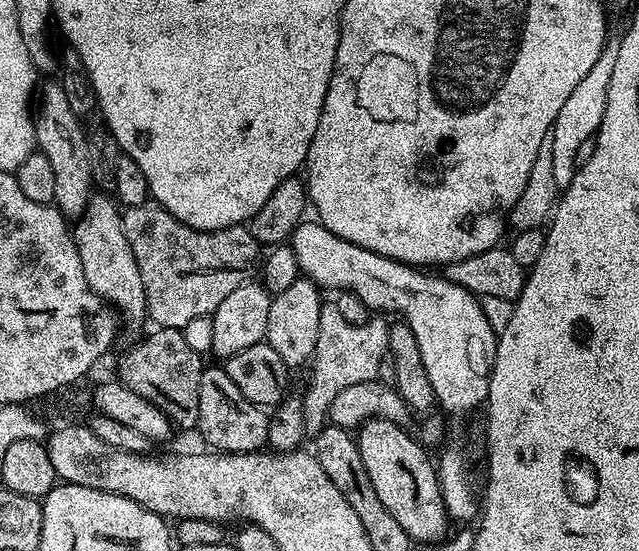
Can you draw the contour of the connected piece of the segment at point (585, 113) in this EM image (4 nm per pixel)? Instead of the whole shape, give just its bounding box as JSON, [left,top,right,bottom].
[552,44,618,190]

